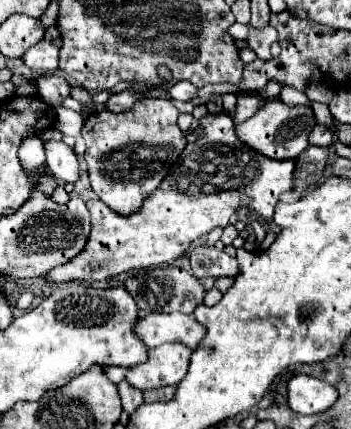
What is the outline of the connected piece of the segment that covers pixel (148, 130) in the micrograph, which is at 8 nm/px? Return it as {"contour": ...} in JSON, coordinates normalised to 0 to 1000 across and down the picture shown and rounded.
{"contour":[[[413,228],[362,261],[265,261],[242,280],[242,373],[265,448],[333,499],[390,494],[419,457],[453,438],[487,382],[533,340],[504,294],[510,256],[476,228]]]}

